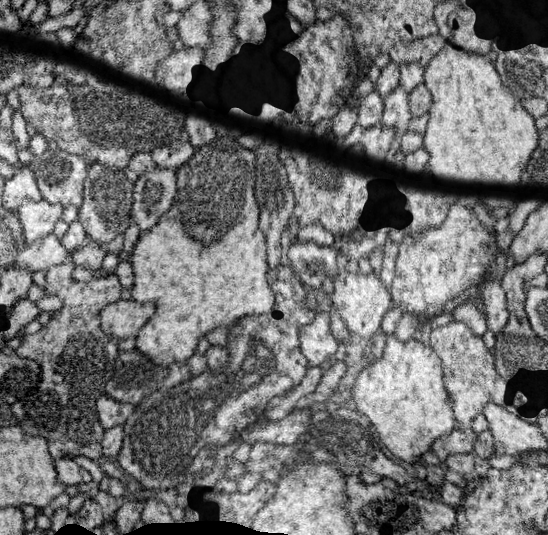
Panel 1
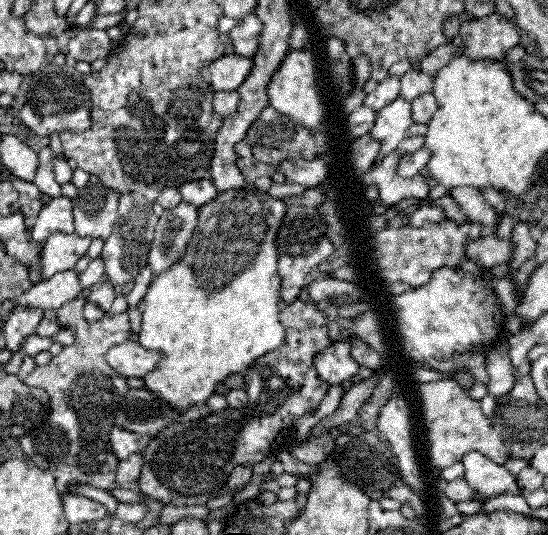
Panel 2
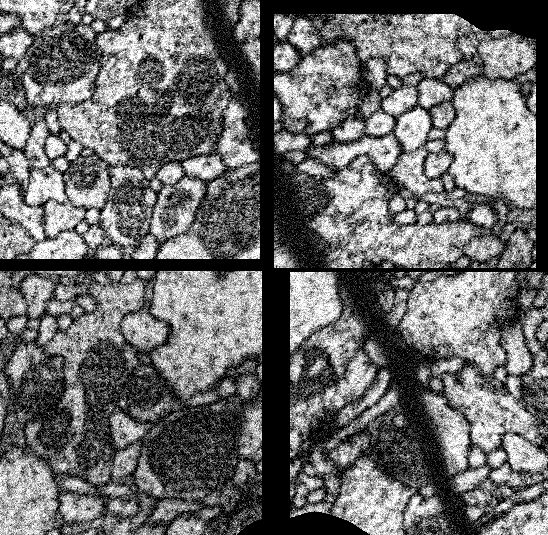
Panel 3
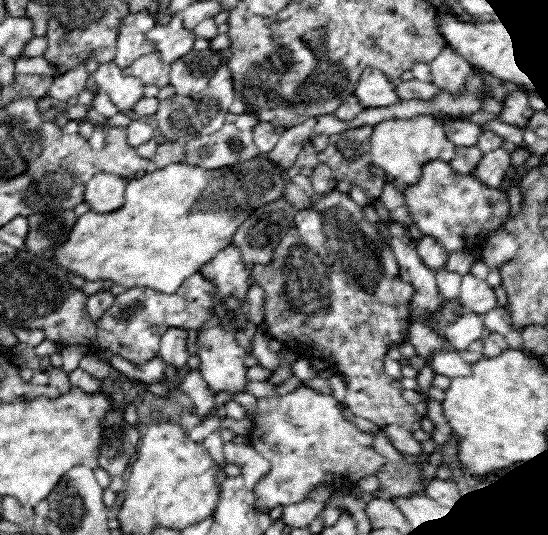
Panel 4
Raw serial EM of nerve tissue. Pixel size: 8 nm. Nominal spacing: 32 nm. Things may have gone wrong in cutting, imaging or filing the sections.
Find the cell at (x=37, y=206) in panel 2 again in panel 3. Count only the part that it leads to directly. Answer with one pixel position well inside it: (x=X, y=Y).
(x=18, y=165)

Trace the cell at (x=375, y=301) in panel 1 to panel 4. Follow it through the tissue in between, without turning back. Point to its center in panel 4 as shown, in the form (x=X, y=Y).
(x=220, y=356)

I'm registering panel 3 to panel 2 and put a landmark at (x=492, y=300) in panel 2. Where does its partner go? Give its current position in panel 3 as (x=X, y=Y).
(x=508, y=280)

